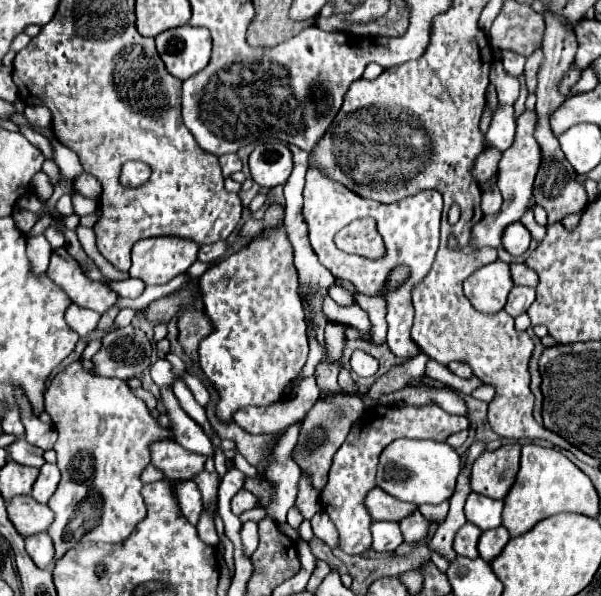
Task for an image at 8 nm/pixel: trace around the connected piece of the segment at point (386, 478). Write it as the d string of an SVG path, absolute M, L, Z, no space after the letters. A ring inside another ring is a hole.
M395 440L391 442L379 458L377 486L397 500L421 504L439 504L455 492L455 482L459 476L459 454L445 442L435 440Z

